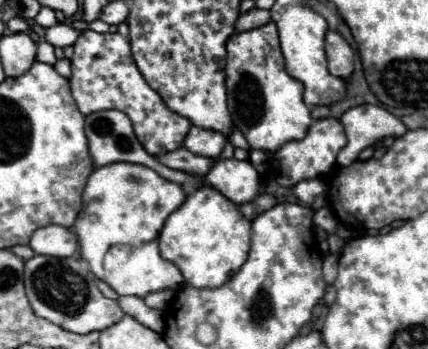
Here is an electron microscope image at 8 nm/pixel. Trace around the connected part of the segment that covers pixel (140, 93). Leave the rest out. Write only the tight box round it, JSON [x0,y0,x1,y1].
[70,32,190,156]

